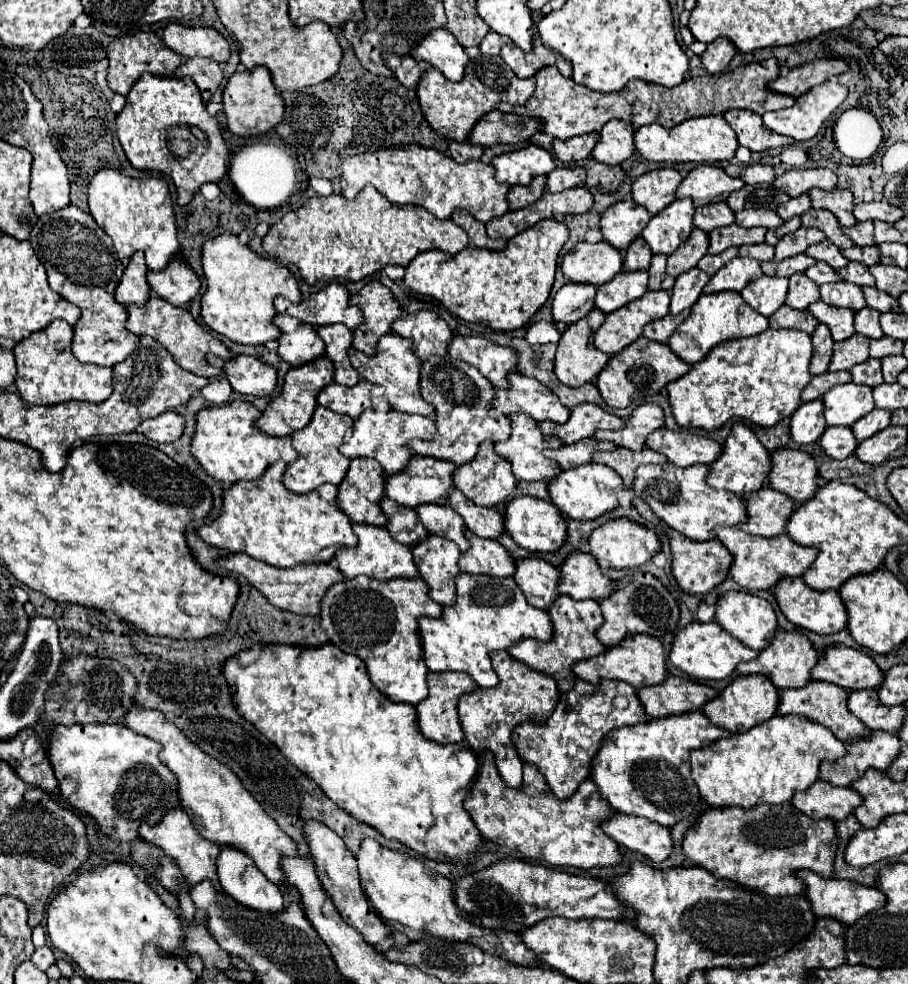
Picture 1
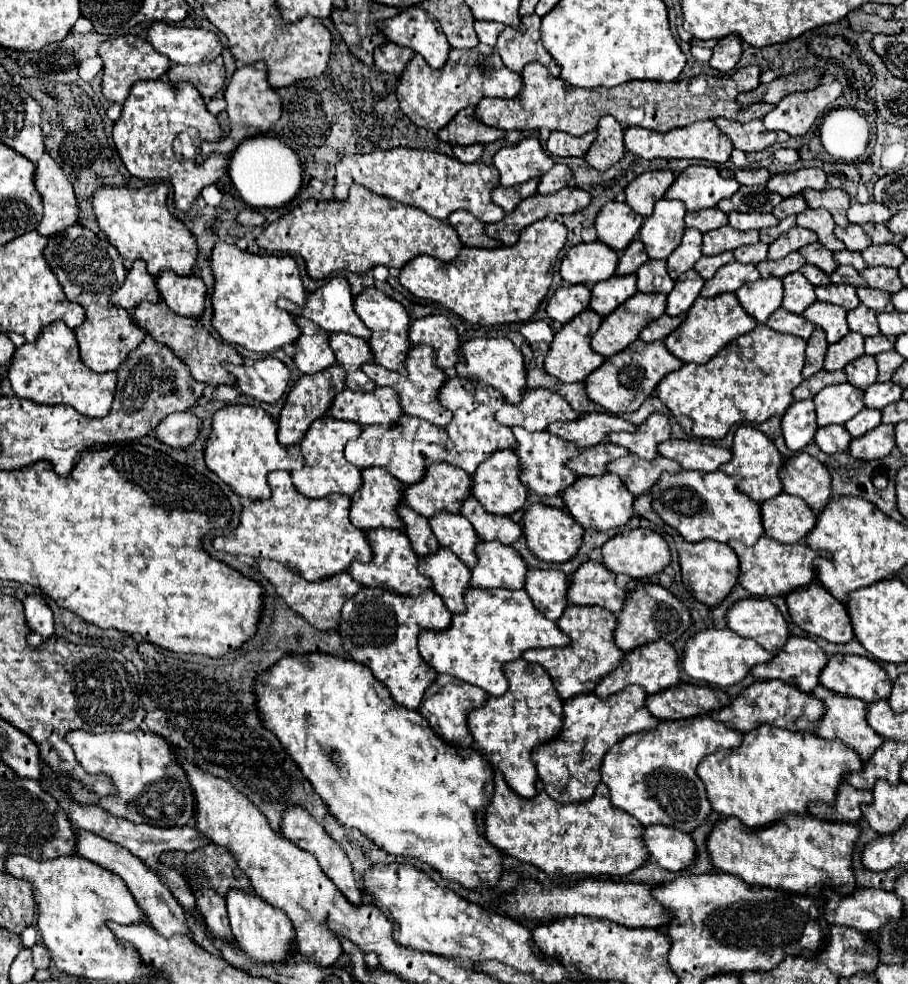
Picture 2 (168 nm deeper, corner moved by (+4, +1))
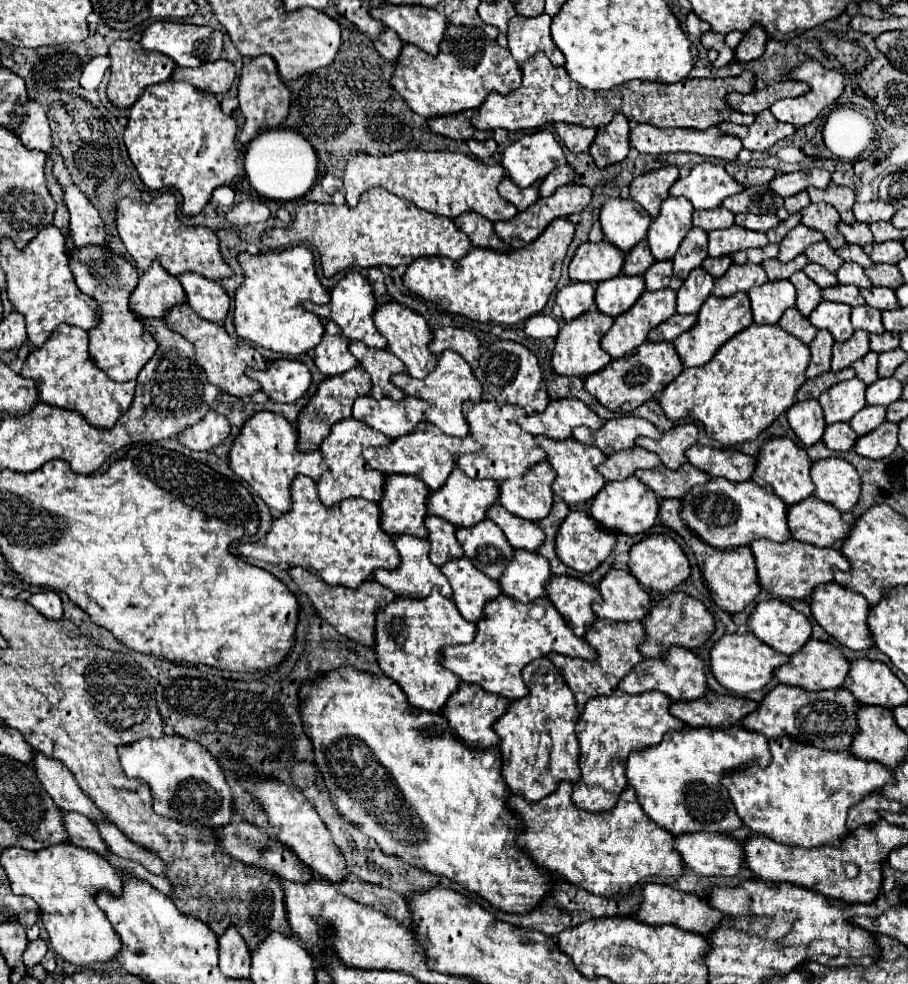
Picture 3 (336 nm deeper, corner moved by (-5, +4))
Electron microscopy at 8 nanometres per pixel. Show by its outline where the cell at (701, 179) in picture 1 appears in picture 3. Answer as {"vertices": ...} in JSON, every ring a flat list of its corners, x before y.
{"vertices":[[703,162,697,164,687,176,679,178,669,196,685,196,697,210,709,210,721,206,721,202,733,194,739,194,743,186,735,182,721,164]]}

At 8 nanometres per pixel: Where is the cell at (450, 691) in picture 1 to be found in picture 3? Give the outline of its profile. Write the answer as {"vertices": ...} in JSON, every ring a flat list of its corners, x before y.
{"vertices":[[461,682,459,690,445,704,443,716,449,720,451,730,457,734,457,738,461,742,465,742,467,746,477,746,477,748,487,750,487,748,493,748,499,744,499,736,495,734,493,724,507,712,507,706,509,706,507,698,501,698,497,694,489,694,477,684]]}

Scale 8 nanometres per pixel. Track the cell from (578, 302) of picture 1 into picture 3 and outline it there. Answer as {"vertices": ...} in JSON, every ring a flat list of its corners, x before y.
{"vertices":[[571,282,565,288,561,288,557,292,555,302,559,304,561,312,563,312,563,320,573,320,577,316,581,316,583,312,595,308,595,288,591,284,583,284,583,282]]}

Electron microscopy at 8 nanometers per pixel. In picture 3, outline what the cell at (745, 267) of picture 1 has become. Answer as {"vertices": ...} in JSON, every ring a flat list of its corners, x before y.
{"vertices":[[731,264,729,270,715,280,713,294,715,296,733,296,737,292,749,292,753,286,761,286,767,282,767,274,759,264]]}

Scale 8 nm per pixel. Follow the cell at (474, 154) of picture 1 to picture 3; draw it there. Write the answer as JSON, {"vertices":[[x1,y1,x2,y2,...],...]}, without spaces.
{"vertices":[[489,138,489,140,467,140,467,146,469,146,469,150,471,150,479,160,485,160,485,158,493,156,495,150,497,150,497,142,495,142,493,138]]}

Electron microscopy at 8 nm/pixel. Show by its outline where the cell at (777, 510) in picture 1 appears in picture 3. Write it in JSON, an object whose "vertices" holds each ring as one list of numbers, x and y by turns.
{"vertices":[[815,496,791,506,787,520,789,520,789,530,795,540,811,544,811,546,819,546,819,548,829,548,837,542,843,542,849,534,849,524,841,518,841,512]]}

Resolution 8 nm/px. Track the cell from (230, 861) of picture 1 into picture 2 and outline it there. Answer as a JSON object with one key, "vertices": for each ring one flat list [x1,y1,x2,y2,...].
{"vertices":[[232,889,226,895,226,909,232,925,232,935,240,943,240,947,250,955,254,963,282,963,288,961,288,953,292,951,294,929,290,919,282,913,282,909,272,907,268,901,262,901,252,891]]}

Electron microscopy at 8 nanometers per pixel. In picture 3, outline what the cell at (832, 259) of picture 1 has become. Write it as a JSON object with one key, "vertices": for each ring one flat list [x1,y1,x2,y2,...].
{"vertices":[[819,242,819,244,811,244,807,250,805,250,805,256,815,262,815,264,821,264,825,270,829,272,837,272,841,266,843,266,843,258,839,258,835,254,835,250,831,246,827,246,827,242]]}

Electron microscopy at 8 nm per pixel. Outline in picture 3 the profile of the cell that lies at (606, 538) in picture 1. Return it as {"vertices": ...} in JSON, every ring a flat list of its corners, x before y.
{"vertices":[[653,534,647,536,645,540,641,540,639,544,635,544,629,552,631,560,629,560,629,570,631,574,639,580,641,586,661,592,661,594,669,594,673,592,679,584,689,580,691,568,689,568,689,560,685,556,685,552,679,548,679,544,667,536,667,534]]}

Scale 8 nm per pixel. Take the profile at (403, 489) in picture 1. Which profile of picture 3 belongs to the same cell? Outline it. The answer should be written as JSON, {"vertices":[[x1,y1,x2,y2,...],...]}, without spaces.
{"vertices":[[455,468,455,474,451,474,451,478,445,482,445,486,441,490,435,490,429,494,427,506,429,506,431,514,451,522,453,526,471,528,471,526,479,524,481,520,485,520,487,510,497,502,497,498,499,498,499,484,495,480,475,480,475,478,469,478,463,470]]}

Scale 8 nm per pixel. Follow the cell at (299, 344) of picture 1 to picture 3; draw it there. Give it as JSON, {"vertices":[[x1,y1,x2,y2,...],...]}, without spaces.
{"vertices":[[327,322,321,344,315,348,315,364,325,376,337,376,359,366,357,358,349,352,349,340,339,334,335,322]]}

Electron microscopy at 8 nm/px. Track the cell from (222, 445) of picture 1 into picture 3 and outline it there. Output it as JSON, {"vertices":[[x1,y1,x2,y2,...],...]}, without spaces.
{"vertices":[[259,412,251,420,245,422,241,428,241,434,237,436,229,458,231,458,231,470,249,482,253,490,267,502,267,506,275,512,289,512,291,508,291,482,299,474,305,474,313,480,319,480,323,472,327,472,327,464,323,462,323,454,309,452,309,454,299,454,297,450,297,440,299,432,295,426,291,426,283,416,273,414,273,412]]}

